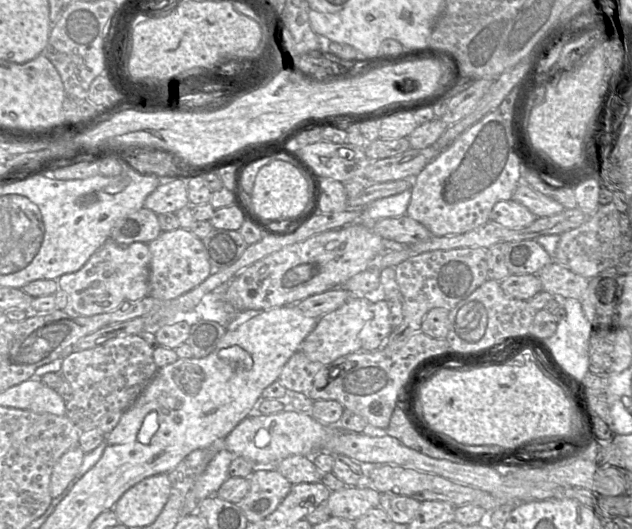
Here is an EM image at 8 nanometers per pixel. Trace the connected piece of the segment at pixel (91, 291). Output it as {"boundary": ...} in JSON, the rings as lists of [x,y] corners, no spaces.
{"boundary":[[[108,240],[81,269],[58,278],[58,288],[68,295],[68,303],[64,310],[79,316],[96,315],[114,311],[126,302],[148,296],[150,261],[148,244],[135,242],[119,245]]]}

